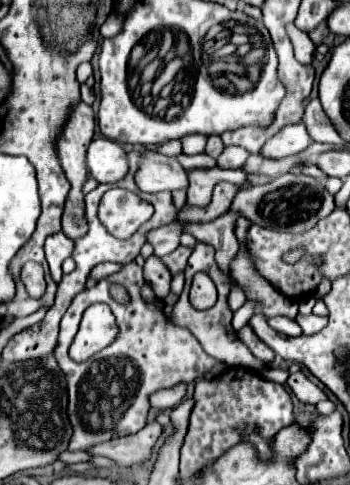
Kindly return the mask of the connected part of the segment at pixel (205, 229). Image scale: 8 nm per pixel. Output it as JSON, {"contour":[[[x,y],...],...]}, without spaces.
{"contour":[[[226,212],[220,218],[206,224],[186,224],[186,232],[190,232],[198,242],[212,244],[216,248],[216,264],[222,272],[230,276],[230,262],[238,252],[238,240],[234,236],[234,222],[238,214]]]}

